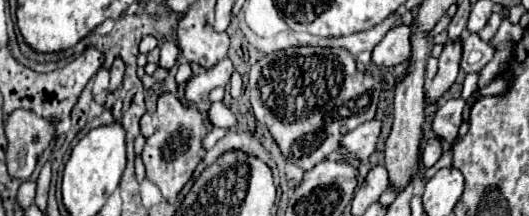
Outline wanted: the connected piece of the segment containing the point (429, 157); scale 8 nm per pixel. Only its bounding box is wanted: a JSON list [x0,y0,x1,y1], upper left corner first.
[421,136,443,168]

